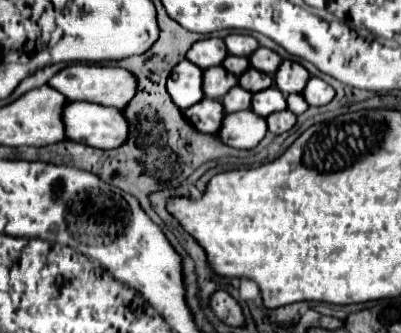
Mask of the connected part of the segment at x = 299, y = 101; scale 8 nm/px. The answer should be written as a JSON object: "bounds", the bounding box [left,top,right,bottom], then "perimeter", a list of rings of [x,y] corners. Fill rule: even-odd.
{"bounds":[286,94,308,114],"perimeter":[[[290,94],[290,96],[286,98],[286,102],[288,102],[288,110],[292,110],[294,114],[302,114],[302,112],[308,110],[308,104],[304,102],[302,94]]]}

